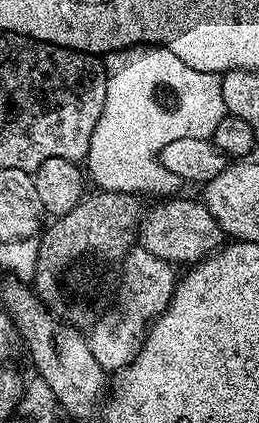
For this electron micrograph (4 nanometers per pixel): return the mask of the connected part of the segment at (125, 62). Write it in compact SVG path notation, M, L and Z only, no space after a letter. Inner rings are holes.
M142 45L139 47L124 47L121 51L113 51L111 54L104 56L103 66L105 69L105 76L107 77L107 99L103 101L103 113L99 113L99 125L95 125L95 133L91 133L91 145L89 146L89 154L87 156L87 164L89 163L89 171L88 174L91 176L93 174L93 179L98 183L97 187L102 191L118 191L119 193L127 193L128 195L137 195L138 193L142 193L141 191L149 191L153 187L153 163L155 167L155 157L160 156L161 150L165 148L167 145L171 145L171 141L179 141L181 137L199 137L200 139L209 139L215 133L215 125L219 125L219 121L223 121L223 117L227 114L224 101L223 101L223 93L221 92L221 80L218 76L212 75L211 73L207 73L206 71L196 71L195 69L188 67L186 63L183 61L179 61L179 57L175 57L175 53L171 53L165 47L158 47L156 45ZM153 85L165 85L167 89L165 89L165 99L163 99L163 103L159 103L157 105L157 101L153 99Z

